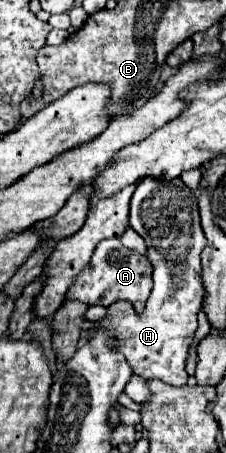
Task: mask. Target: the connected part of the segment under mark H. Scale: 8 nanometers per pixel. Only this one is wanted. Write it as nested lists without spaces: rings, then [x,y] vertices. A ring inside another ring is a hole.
[[[180,178],[176,180],[142,180],[130,200],[130,226],[144,238],[148,252],[146,258],[154,266],[154,288],[146,300],[144,312],[136,314],[132,304],[128,301],[120,300],[112,306],[108,306],[108,312],[102,320],[94,324],[92,330],[88,330],[88,338],[104,328],[108,336],[112,336],[112,348],[116,352],[122,352],[126,362],[130,364],[132,372],[146,378],[146,380],[162,380],[170,386],[184,386],[188,380],[188,374],[184,370],[186,358],[188,358],[188,348],[192,344],[194,332],[198,328],[198,312],[202,308],[202,298],[204,298],[204,288],[202,288],[202,278],[200,278],[200,252],[204,250],[204,232],[200,226],[200,214],[198,214],[198,198],[194,192],[182,184]],[[176,238],[192,238],[192,250],[190,254],[170,254],[176,248]]]

